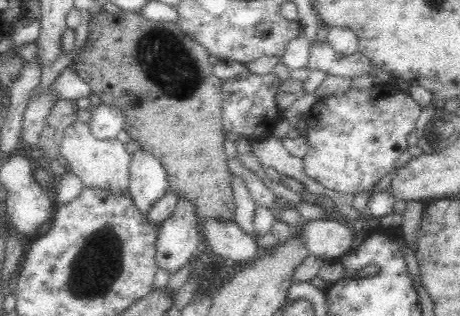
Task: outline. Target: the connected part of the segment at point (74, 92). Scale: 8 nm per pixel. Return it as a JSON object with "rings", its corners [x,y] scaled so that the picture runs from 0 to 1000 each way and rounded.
{"rings":[[[187,133],[154,199],[107,272],[107,288],[111,288],[115,307],[167,316],[170,310],[191,307],[198,297],[196,272],[172,244],[165,222],[167,184],[185,165],[189,136],[191,133]]]}

